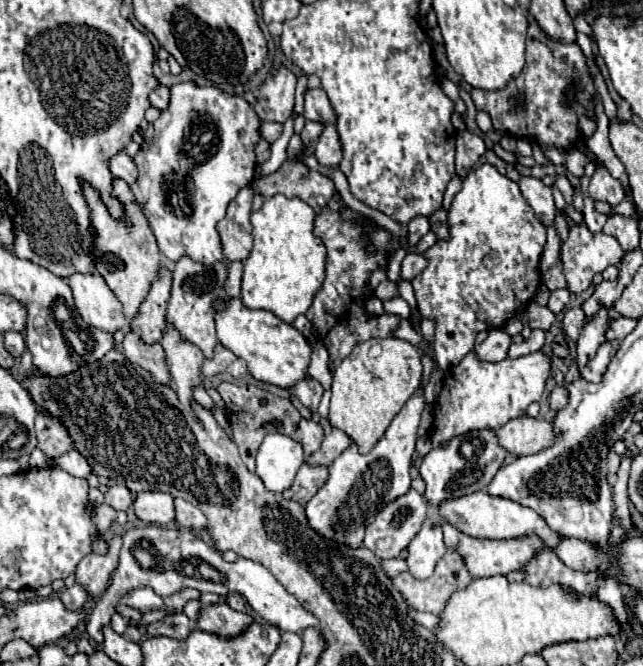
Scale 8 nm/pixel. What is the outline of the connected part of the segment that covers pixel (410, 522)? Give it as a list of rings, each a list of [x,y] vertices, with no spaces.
[[[411,488],[407,494],[399,496],[397,500],[389,502],[385,508],[379,510],[377,518],[367,524],[365,528],[365,538],[363,538],[363,544],[379,558],[383,560],[389,560],[389,558],[399,558],[401,552],[409,546],[409,542],[413,540],[413,536],[419,532],[421,524],[423,524],[423,518],[425,518],[425,512],[427,512],[427,504],[423,500],[423,496]]]

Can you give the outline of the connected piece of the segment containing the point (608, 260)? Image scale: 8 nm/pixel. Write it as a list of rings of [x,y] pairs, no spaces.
[[[573,224],[569,228],[569,236],[563,244],[563,250],[561,250],[561,260],[563,260],[563,274],[567,278],[567,284],[569,284],[569,292],[573,294],[579,294],[583,290],[587,290],[591,286],[591,280],[597,272],[603,272],[607,266],[611,264],[621,264],[623,260],[623,250],[621,250],[621,244],[599,232],[599,234],[593,234],[587,230],[587,226],[581,226],[581,224]]]

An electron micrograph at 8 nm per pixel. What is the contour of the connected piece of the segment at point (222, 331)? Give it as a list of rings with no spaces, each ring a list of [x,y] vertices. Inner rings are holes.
[[[233,298],[229,306],[217,306],[215,320],[219,342],[247,362],[247,368],[255,380],[275,384],[279,388],[291,388],[307,378],[311,344],[293,324],[279,320],[269,310],[251,310],[239,298]]]

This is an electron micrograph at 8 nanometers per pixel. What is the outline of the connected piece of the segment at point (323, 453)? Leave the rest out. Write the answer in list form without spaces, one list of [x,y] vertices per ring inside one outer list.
[[[333,428],[325,440],[323,440],[323,446],[309,456],[309,464],[323,464],[323,466],[329,466],[345,448],[349,448],[353,444],[353,440],[339,428]]]

